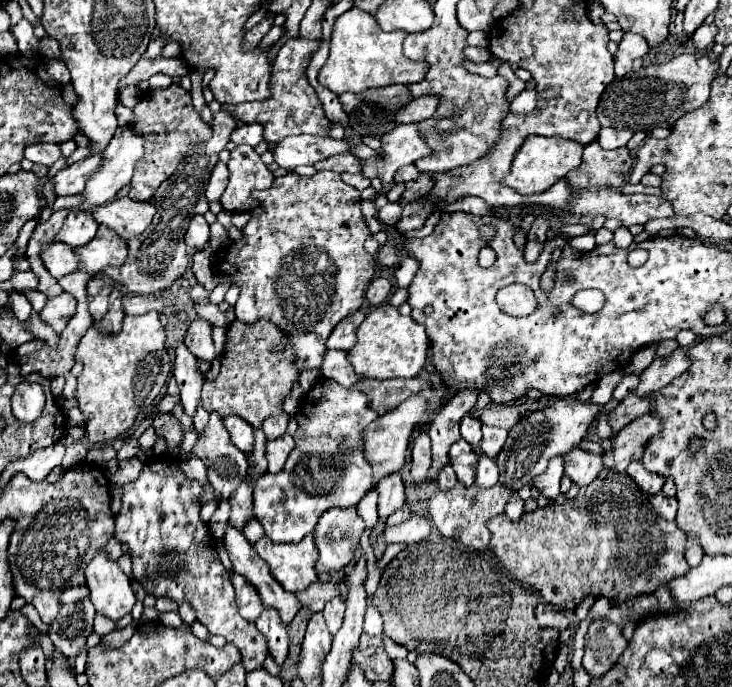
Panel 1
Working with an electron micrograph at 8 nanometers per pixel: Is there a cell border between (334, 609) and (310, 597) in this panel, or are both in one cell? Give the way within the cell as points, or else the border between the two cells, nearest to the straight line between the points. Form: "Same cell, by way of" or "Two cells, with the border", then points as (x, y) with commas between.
Two cells, with the border (322, 612), (324, 605), (326, 604), (326, 601), (333, 599), (338, 591)

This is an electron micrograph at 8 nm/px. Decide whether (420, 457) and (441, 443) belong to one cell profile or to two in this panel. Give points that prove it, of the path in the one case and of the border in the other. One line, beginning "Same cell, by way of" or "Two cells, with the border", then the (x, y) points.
Two cells, with the border (426, 430), (432, 442), (432, 466), (429, 470), (427, 480)

